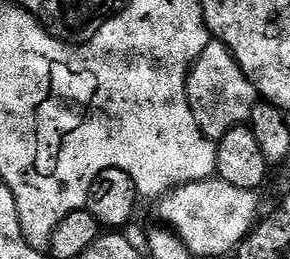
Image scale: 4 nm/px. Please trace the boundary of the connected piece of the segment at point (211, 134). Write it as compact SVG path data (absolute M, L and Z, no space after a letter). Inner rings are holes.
M210 39L209 45L199 54L187 78L187 98L199 130L209 140L219 142L232 128L248 125L259 103L257 88L249 81L231 50L220 40Z

